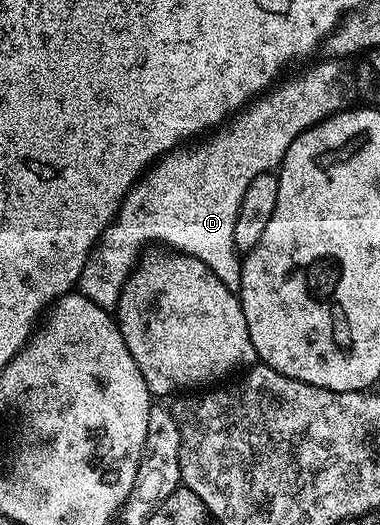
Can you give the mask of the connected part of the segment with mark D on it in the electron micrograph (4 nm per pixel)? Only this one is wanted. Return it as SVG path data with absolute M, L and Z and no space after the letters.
M327 62L329 63L317 63L314 67L307 68L302 75L297 75L286 83L278 82L270 86L264 93L245 103L228 122L205 137L210 139L205 139L202 143L182 145L152 164L126 193L113 222L97 240L97 246L83 265L83 273L77 282L80 294L95 301L95 305L100 307L116 308L129 274L137 266L139 252L146 245L154 244L151 242L155 239L163 239L168 248L185 255L194 255L199 261L203 261L203 265L213 270L215 277L219 277L219 281L223 281L227 289L240 292L242 256L235 243L235 217L239 217L243 193L247 193L247 185L251 185L255 177L276 172L280 168L291 141L295 141L299 133L342 110L341 71L336 67L336 62Z

